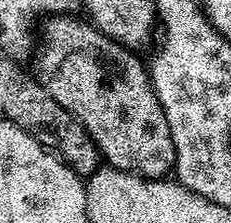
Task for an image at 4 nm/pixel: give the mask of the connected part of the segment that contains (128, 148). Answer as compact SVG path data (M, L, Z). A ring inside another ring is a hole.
M48 16L43 19L44 31L41 34L39 31L38 49L34 54L34 58L37 58L35 81L46 92L50 92L50 96L54 96L54 100L58 100L58 104L69 110L73 119L84 127L107 165L139 174L141 178L163 179L167 175L164 173L173 169L176 153L172 148L172 137L164 113L158 104L156 93L152 91L145 63L140 63L131 49L125 49L107 38L87 21L79 22L72 17L76 16Z

